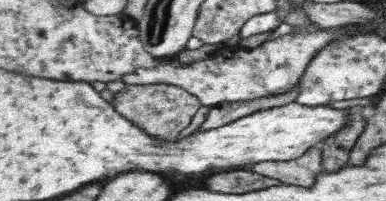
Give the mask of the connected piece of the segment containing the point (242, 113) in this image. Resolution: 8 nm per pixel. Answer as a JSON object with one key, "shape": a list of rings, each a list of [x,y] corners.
{"shape":[[[298,82],[293,91],[289,93],[281,93],[281,95],[263,97],[260,100],[241,101],[239,104],[221,104],[216,108],[210,109],[205,121],[197,128],[194,133],[201,131],[209,131],[209,129],[217,129],[229,123],[233,123],[238,119],[247,117],[253,113],[263,110],[273,109],[289,105],[297,101],[297,96],[301,92],[301,83]]]}

